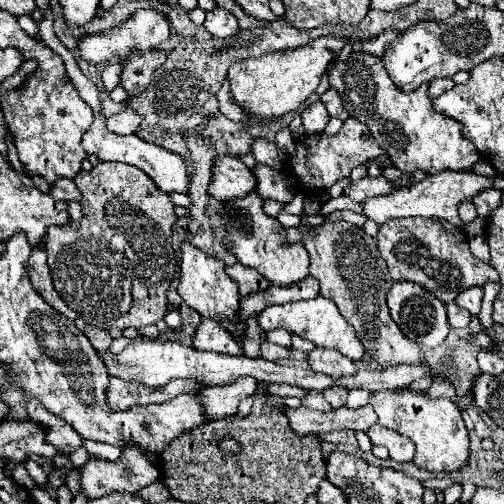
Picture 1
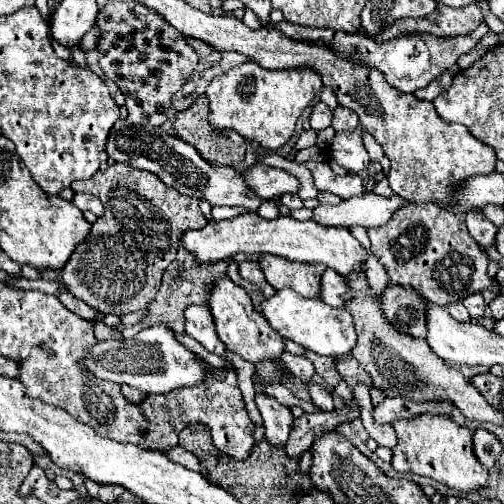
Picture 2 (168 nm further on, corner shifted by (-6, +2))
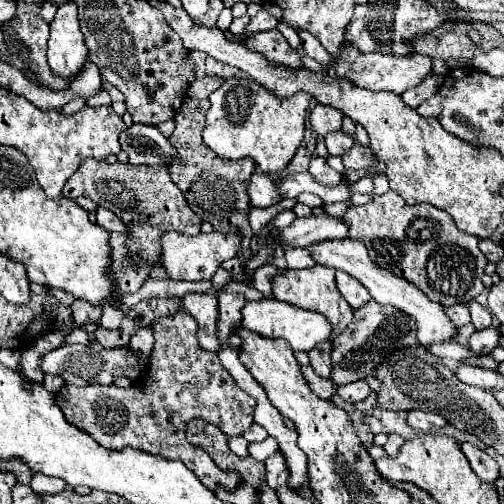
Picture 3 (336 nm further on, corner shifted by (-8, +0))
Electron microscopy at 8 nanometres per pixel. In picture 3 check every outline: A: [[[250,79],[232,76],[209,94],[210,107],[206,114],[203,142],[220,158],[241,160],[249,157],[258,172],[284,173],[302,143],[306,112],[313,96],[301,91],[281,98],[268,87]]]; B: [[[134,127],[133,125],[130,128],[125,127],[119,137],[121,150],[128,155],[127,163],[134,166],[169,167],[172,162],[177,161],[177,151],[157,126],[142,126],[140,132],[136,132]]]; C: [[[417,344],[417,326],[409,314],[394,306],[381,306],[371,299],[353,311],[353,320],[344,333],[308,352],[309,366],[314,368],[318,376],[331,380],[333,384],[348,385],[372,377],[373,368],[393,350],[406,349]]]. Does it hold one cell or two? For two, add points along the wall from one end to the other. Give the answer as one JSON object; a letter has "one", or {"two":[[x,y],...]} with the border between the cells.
{"A":"one","B":"one","C":{"two":[[331,341],[331,360],[331,379]]}}

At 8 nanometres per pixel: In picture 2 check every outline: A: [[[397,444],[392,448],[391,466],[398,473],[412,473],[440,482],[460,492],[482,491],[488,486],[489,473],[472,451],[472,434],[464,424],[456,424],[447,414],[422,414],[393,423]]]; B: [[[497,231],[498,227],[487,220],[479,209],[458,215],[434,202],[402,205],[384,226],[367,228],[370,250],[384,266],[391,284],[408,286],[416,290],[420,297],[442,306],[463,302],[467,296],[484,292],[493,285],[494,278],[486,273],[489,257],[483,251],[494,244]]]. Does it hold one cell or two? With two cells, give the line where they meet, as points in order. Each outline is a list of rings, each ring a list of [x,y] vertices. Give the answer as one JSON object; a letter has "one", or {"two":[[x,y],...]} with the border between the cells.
{"A":"one","B":{"two":[[464,215],[464,223],[469,235],[482,251]]}}

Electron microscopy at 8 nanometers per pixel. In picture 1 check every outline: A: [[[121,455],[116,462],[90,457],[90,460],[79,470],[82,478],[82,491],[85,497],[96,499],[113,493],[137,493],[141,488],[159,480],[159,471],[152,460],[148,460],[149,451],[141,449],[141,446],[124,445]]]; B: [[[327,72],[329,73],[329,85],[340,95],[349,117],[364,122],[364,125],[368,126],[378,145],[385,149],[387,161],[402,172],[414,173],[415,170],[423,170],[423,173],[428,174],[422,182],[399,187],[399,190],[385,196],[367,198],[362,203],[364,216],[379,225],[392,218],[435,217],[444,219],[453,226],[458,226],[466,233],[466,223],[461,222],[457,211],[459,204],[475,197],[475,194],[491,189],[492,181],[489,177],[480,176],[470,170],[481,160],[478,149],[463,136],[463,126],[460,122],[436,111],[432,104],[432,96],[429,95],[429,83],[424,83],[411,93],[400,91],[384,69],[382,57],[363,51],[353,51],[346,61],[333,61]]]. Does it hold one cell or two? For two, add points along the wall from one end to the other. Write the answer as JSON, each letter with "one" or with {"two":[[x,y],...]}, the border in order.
{"A":"one","B":{"two":[[469,170],[443,169],[428,175]]}}

